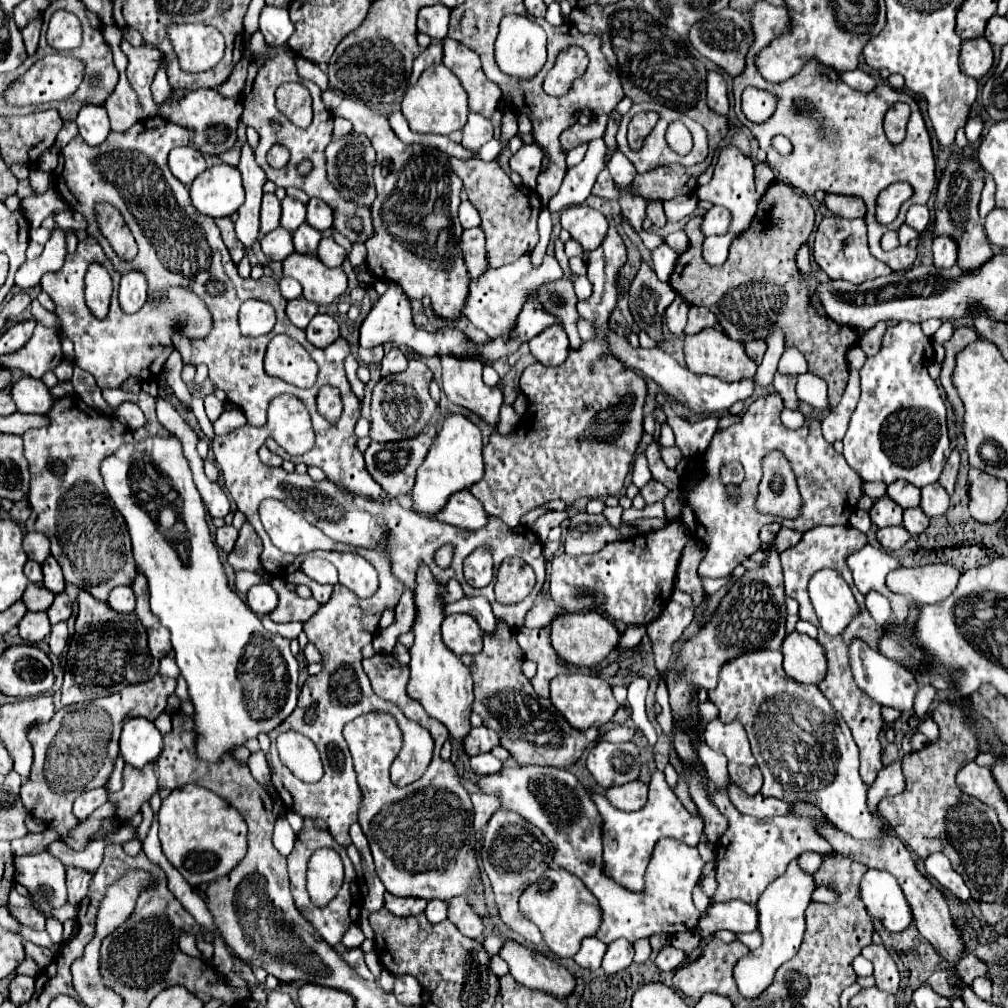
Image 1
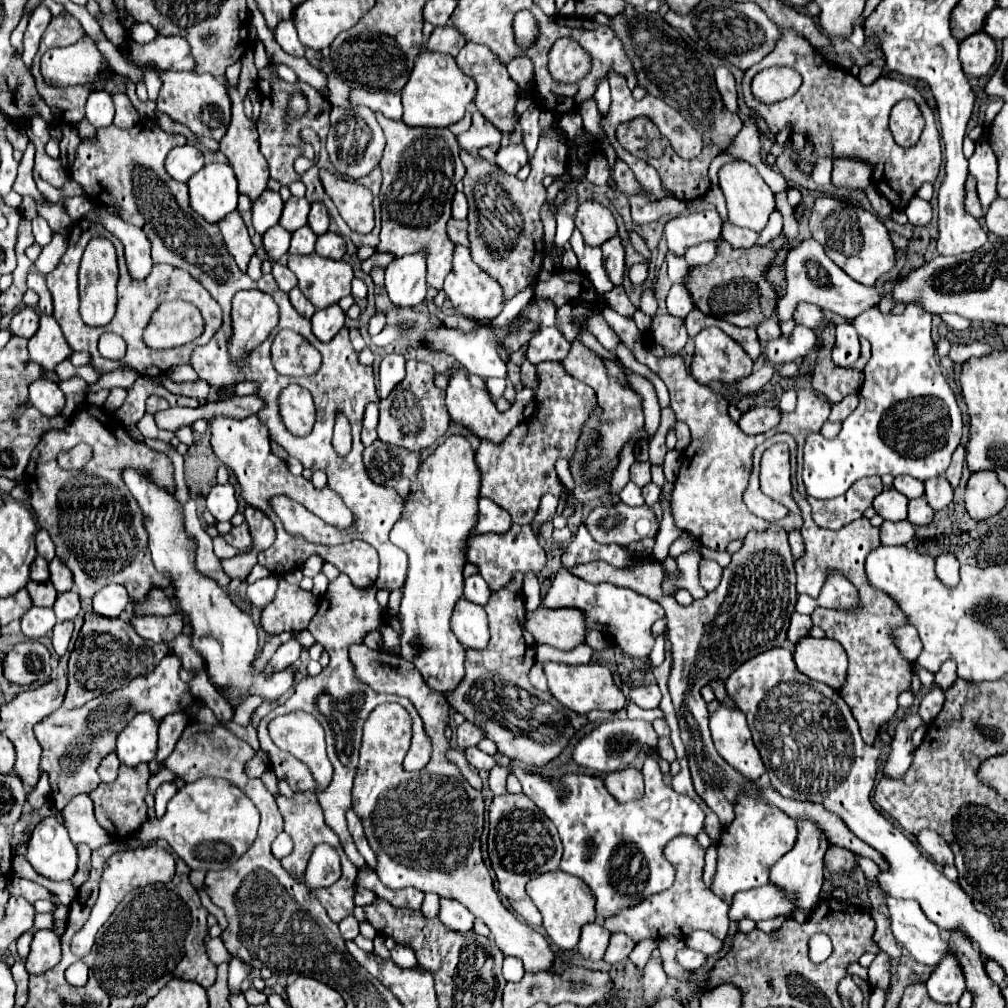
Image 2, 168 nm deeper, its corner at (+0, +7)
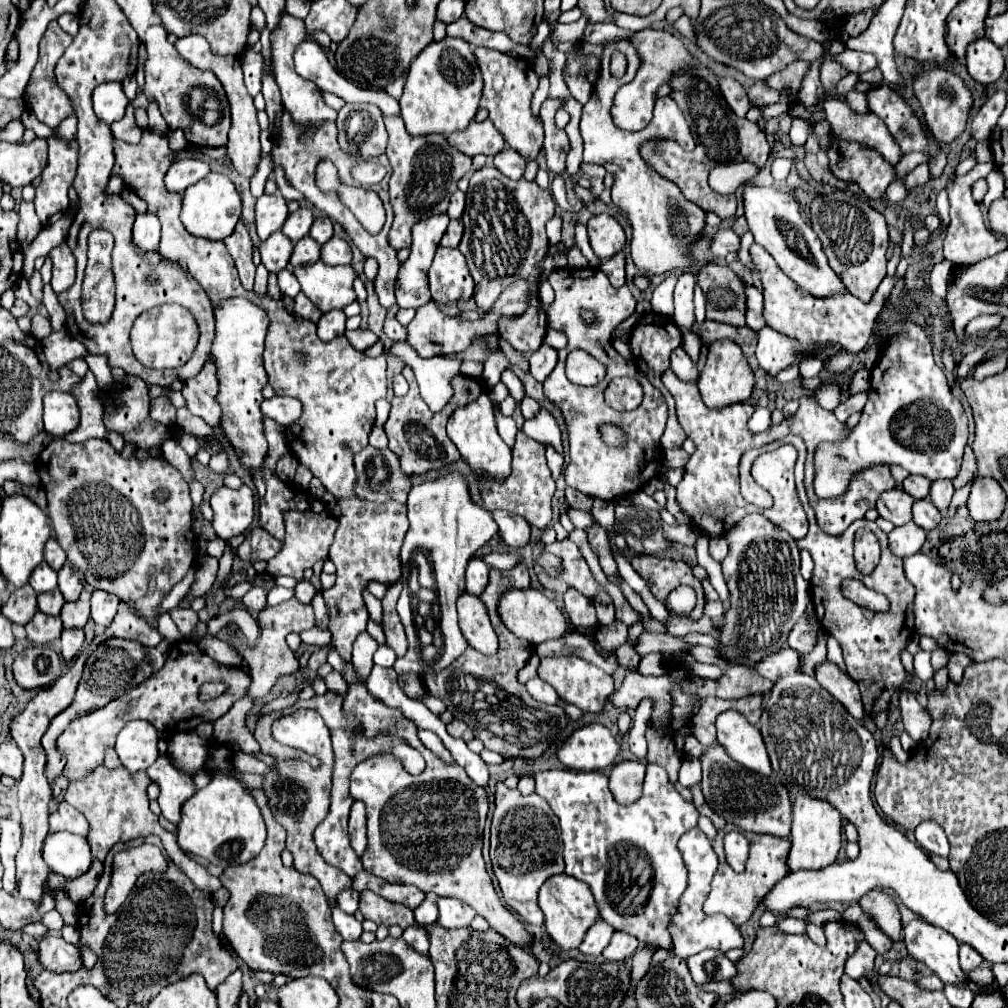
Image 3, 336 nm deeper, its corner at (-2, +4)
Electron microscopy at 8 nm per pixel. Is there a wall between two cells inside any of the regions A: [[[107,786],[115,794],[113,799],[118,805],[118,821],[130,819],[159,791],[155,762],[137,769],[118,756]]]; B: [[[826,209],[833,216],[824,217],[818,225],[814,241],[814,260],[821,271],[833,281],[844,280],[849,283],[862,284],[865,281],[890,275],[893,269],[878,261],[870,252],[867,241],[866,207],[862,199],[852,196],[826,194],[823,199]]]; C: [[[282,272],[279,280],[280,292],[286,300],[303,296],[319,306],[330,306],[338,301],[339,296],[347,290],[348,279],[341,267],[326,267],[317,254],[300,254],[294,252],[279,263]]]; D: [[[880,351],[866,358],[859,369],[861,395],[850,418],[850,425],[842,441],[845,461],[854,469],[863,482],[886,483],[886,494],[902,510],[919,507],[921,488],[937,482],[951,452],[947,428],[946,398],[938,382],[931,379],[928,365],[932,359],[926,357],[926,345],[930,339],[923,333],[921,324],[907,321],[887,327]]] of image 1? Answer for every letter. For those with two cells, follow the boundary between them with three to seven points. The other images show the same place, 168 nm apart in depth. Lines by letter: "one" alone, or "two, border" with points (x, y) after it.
A: two, border (126, 764), (122, 771), (122, 787), (115, 794)
B: two, border (833, 216), (836, 215), (849, 219), (862, 218)
C: two, border (281, 275), (292, 277), (301, 287), (302, 295)
D: two, border (887, 486), (894, 480), (903, 479), (920, 488)

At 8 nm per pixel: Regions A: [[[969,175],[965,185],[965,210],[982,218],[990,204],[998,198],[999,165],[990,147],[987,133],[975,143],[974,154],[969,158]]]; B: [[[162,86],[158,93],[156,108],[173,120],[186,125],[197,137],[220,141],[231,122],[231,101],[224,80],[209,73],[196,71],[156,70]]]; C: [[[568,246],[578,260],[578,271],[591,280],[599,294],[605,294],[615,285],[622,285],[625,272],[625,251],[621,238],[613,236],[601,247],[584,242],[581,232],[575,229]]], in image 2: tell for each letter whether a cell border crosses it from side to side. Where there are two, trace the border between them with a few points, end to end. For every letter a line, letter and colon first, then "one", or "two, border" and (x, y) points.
A: two, border (969, 175), (976, 181), (977, 199), (983, 212)
B: one
C: two, border (601, 247), (602, 262), (606, 275), (615, 284)

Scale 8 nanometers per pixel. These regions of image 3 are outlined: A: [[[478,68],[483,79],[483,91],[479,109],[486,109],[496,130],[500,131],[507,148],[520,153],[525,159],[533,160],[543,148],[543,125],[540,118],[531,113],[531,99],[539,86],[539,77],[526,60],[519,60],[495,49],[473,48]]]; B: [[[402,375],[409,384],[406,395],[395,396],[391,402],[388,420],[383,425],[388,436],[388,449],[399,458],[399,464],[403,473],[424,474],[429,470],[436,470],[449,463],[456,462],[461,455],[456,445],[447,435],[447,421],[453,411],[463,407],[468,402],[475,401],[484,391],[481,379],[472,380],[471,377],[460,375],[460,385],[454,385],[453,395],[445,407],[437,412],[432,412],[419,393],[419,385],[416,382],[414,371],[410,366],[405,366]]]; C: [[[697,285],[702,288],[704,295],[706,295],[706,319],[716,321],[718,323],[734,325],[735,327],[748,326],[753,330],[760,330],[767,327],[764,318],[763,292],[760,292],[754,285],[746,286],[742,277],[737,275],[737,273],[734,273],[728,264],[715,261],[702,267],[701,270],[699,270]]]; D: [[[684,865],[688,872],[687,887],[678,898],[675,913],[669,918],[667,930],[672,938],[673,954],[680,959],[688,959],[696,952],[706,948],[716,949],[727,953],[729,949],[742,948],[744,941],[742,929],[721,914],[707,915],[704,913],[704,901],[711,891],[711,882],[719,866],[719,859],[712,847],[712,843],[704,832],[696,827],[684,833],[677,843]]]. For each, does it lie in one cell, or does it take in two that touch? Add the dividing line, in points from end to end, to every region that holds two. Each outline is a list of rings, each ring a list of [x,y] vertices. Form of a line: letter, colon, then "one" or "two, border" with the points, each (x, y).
A: one
B: one
C: two, border (746, 286), (746, 306), (746, 325)
D: one

